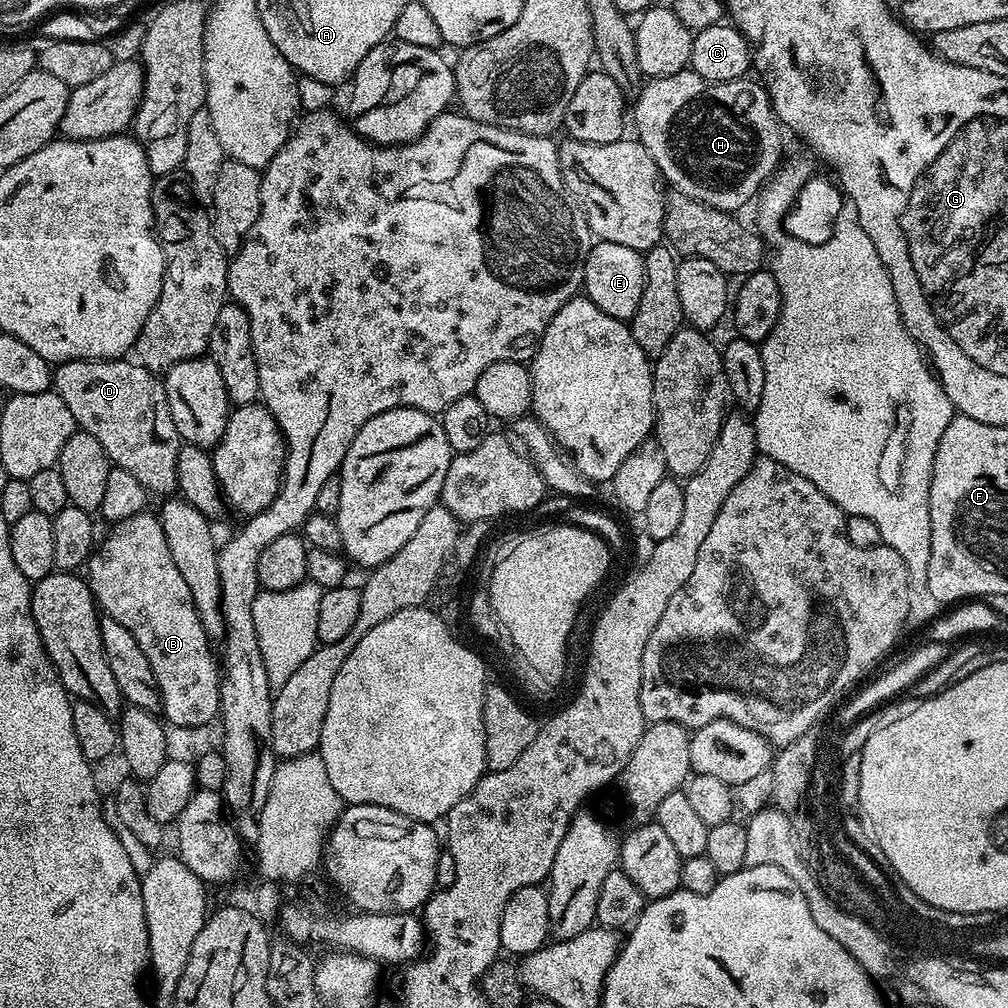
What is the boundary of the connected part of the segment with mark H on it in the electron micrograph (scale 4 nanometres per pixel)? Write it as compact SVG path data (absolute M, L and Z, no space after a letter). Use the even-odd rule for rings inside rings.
M685 70L678 74L670 74L669 76L658 76L649 79L647 83L641 87L638 95L635 97L636 103L636 132L644 149L651 154L656 163L661 177L668 183L668 181L676 188L675 191L679 195L686 198L692 198L698 202L702 202L711 208L717 208L723 212L730 212L733 214L739 213L739 208L747 202L748 199L755 197L760 189L764 187L766 181L782 163L780 157L780 132L782 133L782 125L776 118L776 112L772 109L772 103L768 97L768 91L764 89L763 83L757 82L752 78L741 78L738 80L731 80L730 82L714 83L710 80L701 78L697 72Z

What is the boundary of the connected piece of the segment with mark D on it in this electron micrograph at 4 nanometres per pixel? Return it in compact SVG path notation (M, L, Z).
M124 358L110 361L68 360L53 369L52 388L66 402L77 427L101 442L115 467L129 471L153 495L168 496L177 489L177 458L182 441L170 414L164 381L157 373L139 362Z

